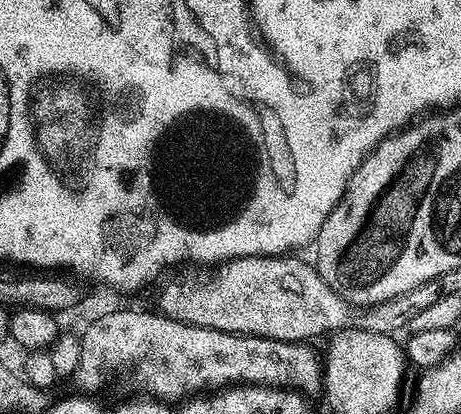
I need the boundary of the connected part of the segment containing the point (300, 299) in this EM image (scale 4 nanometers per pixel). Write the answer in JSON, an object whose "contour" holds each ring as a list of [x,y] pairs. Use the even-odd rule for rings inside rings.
{"contour":[[[273,255],[271,257],[239,257],[224,263],[209,282],[179,282],[169,285],[161,302],[162,313],[171,319],[179,319],[191,326],[210,327],[212,330],[231,332],[232,334],[259,336],[265,339],[287,340],[288,342],[314,341],[341,328],[359,328],[371,333],[394,335],[396,331],[406,329],[408,322],[416,313],[421,312],[443,294],[441,279],[428,281],[427,284],[413,288],[393,300],[384,301],[375,306],[353,306],[343,300],[338,293],[323,280],[316,267],[297,258],[299,256]]]}

